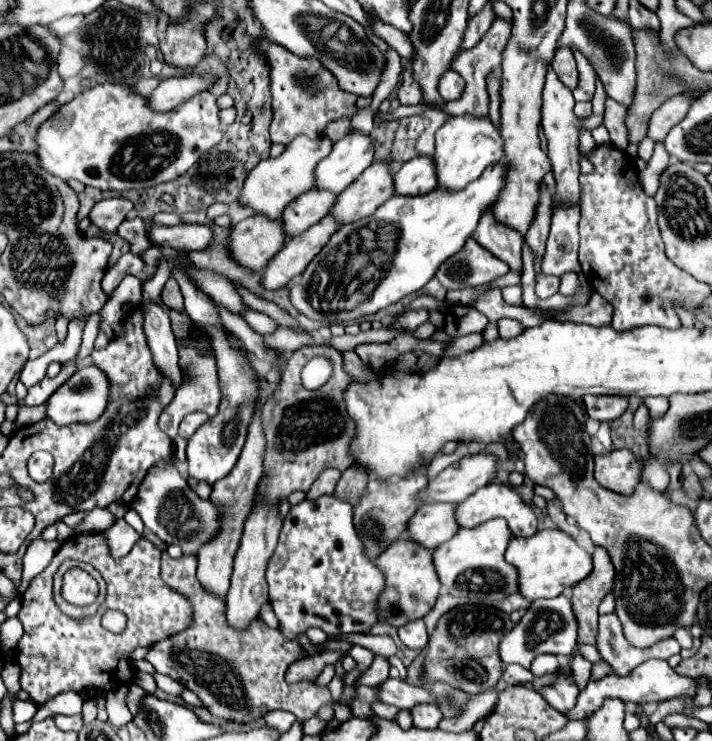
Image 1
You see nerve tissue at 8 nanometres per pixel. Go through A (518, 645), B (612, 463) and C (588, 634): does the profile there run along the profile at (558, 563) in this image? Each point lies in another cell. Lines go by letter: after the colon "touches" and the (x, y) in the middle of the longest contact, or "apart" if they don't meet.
A: touches (544, 598)
B: apart
C: touches (587, 575)

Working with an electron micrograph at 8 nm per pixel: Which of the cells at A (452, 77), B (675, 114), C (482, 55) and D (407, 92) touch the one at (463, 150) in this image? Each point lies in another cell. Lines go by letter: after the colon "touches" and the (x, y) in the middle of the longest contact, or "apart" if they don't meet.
A: apart
B: apart
C: touches (469, 115)
D: apart

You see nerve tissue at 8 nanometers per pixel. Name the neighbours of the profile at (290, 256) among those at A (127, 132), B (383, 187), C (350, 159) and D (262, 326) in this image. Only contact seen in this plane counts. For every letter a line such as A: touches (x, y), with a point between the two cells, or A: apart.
A: apart
B: touches (336, 219)
C: apart
D: apart

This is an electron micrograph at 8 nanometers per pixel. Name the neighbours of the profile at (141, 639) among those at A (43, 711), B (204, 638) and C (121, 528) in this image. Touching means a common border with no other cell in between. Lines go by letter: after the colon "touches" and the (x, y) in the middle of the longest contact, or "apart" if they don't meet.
A: touches (58, 694)
B: touches (179, 592)
C: touches (109, 551)

